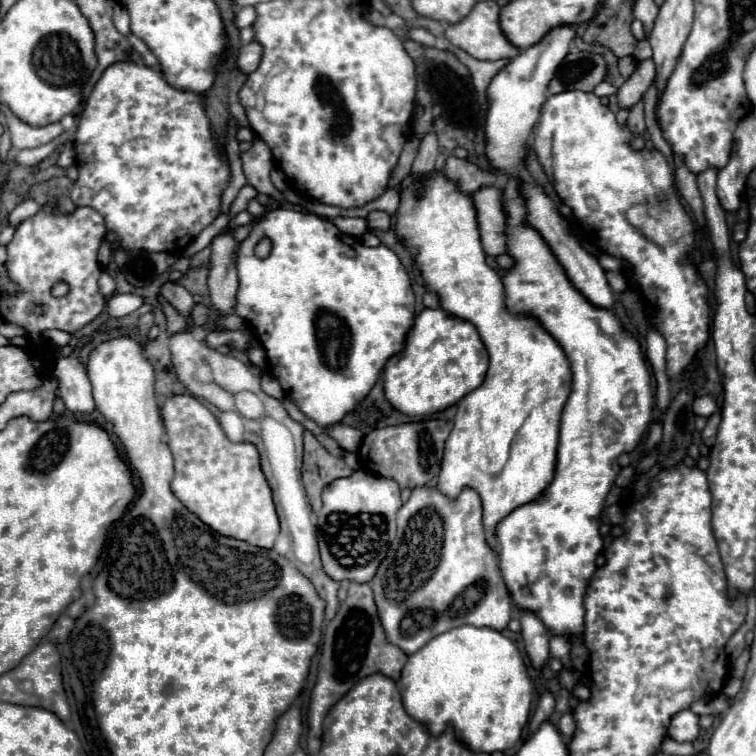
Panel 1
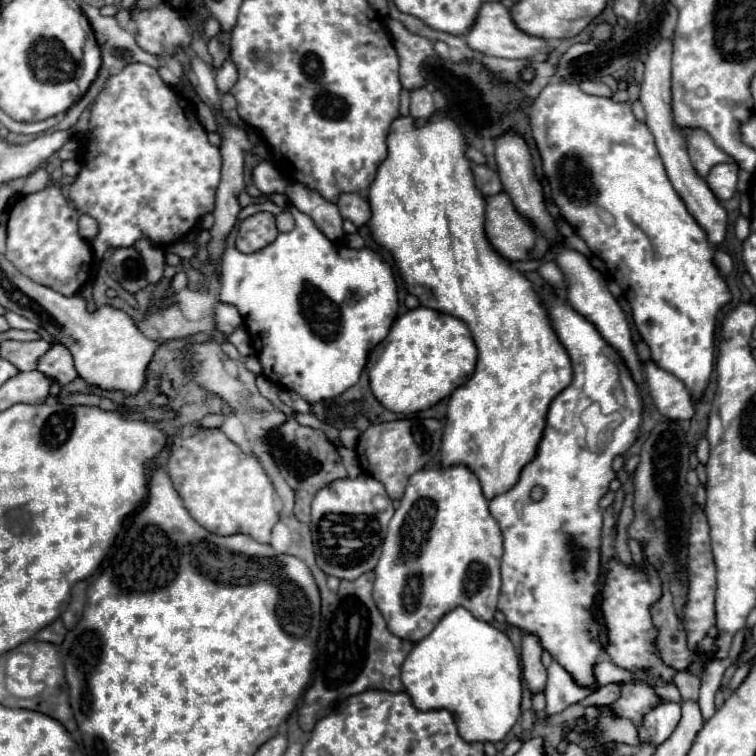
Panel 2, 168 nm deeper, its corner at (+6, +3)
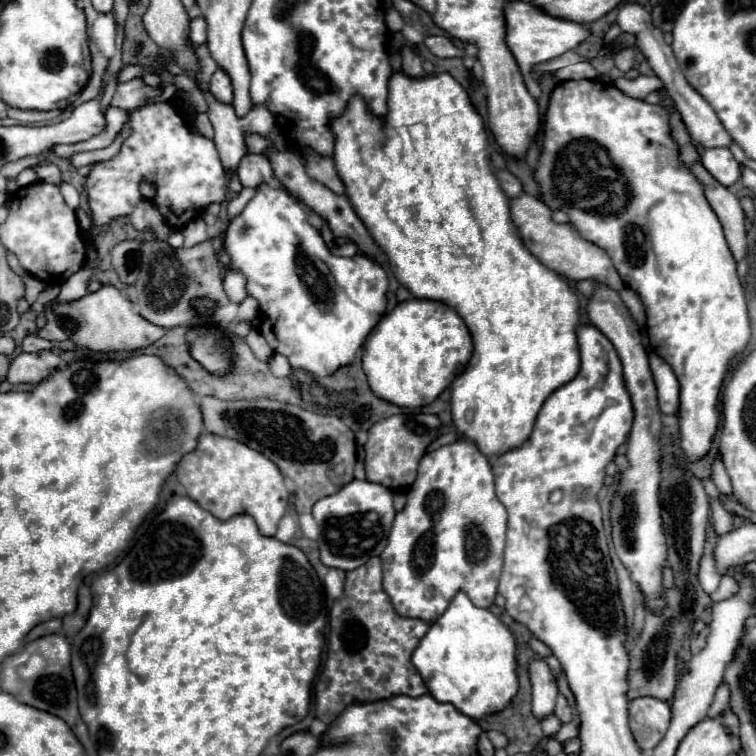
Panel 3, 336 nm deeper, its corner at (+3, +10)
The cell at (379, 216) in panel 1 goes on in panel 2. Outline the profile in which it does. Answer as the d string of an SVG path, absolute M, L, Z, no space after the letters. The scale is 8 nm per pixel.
M344 193L340 195L340 201L338 201L338 207L340 207L340 213L344 219L350 219L356 227L362 227L370 221L370 205L368 205L368 199L362 197L360 193Z

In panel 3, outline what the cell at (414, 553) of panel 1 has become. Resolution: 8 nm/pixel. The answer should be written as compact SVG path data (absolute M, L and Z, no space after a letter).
M457 440L423 456L417 480L407 490L407 504L395 516L383 560L383 588L391 596L395 610L407 618L435 622L453 596L463 590L479 608L489 608L497 594L503 568L503 548L507 530L507 510L495 496L495 482L489 458L471 440Z

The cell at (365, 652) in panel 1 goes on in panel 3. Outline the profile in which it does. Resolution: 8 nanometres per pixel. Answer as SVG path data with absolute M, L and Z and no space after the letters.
M369 558L363 566L347 572L345 592L339 600L335 600L329 614L329 634L327 634L327 658L323 670L315 682L315 710L317 718L325 724L331 724L349 704L353 702L377 702L387 700L397 694L405 696L423 696L429 694L427 684L421 674L411 664L411 654L419 646L421 638L429 630L429 622L421 618L403 618L391 606L383 584L381 584L381 558Z

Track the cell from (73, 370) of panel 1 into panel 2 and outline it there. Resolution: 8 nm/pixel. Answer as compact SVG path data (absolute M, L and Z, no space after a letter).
M54 343L50 351L44 357L40 357L38 371L42 371L48 379L58 383L60 387L72 383L78 377L72 361L72 353L68 353L68 349L60 343Z

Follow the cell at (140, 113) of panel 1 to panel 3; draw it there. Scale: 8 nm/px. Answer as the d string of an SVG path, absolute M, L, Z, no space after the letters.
M141 78L117 84L111 106L129 112L133 134L123 142L119 154L113 160L99 162L87 176L85 190L89 194L89 208L93 222L99 226L107 226L111 220L129 216L133 212L135 204L141 200L141 180L149 180L157 186L153 202L171 228L183 228L209 204L223 202L227 196L225 170L219 164L213 140L193 134L171 102L147 106L145 98L157 94L159 92L151 86L145 86Z

